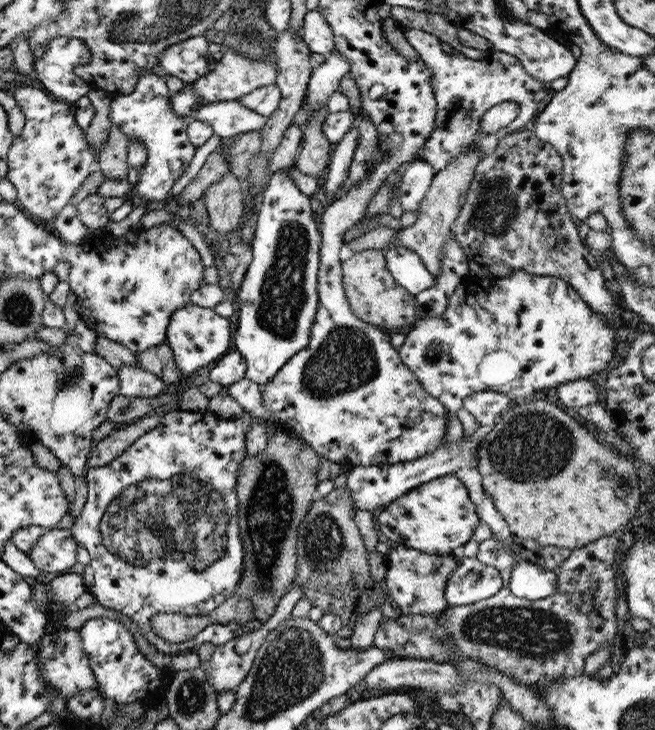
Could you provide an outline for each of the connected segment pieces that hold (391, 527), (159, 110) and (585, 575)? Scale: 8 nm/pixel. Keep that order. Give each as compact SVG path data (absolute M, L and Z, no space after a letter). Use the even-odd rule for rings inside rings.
M445 474L439 478L433 478L425 484L413 487L399 498L383 506L377 514L377 530L381 533L381 539L390 542L403 544L413 550L421 550L423 554L433 554L433 556L445 556L458 553L460 548L472 538L477 529L479 520L473 511L473 502L469 499L467 488L455 475Z
M149 73L138 78L129 94L114 97L109 103L110 122L119 127L128 139L135 137L145 145L145 166L139 170L139 180L135 189L131 190L130 198L144 200L150 206L166 203L171 185L185 171L196 149L187 138L189 120L173 114L169 97L165 81L159 75Z
M618 536L599 538L595 542L585 544L577 550L553 548L553 546L539 546L537 542L523 542L520 549L523 558L528 562L540 564L547 570L554 572L557 577L557 588L551 596L537 601L523 600L511 594L509 590L509 574L513 570L513 555L509 553L511 541L497 541L490 537L479 544L476 558L487 566L499 572L502 578L501 588L493 596L463 606L447 606L441 614L399 615L396 618L381 619L372 640L372 645L379 649L393 653L395 658L419 658L433 662L447 662L453 655L463 655L475 661L484 662L489 667L503 675L517 678L523 685L535 686L545 684L555 678L571 678L582 674L585 658L603 648L605 644L613 643L617 632L617 618L615 617L615 598L617 598L617 556L621 554L621 541Z

